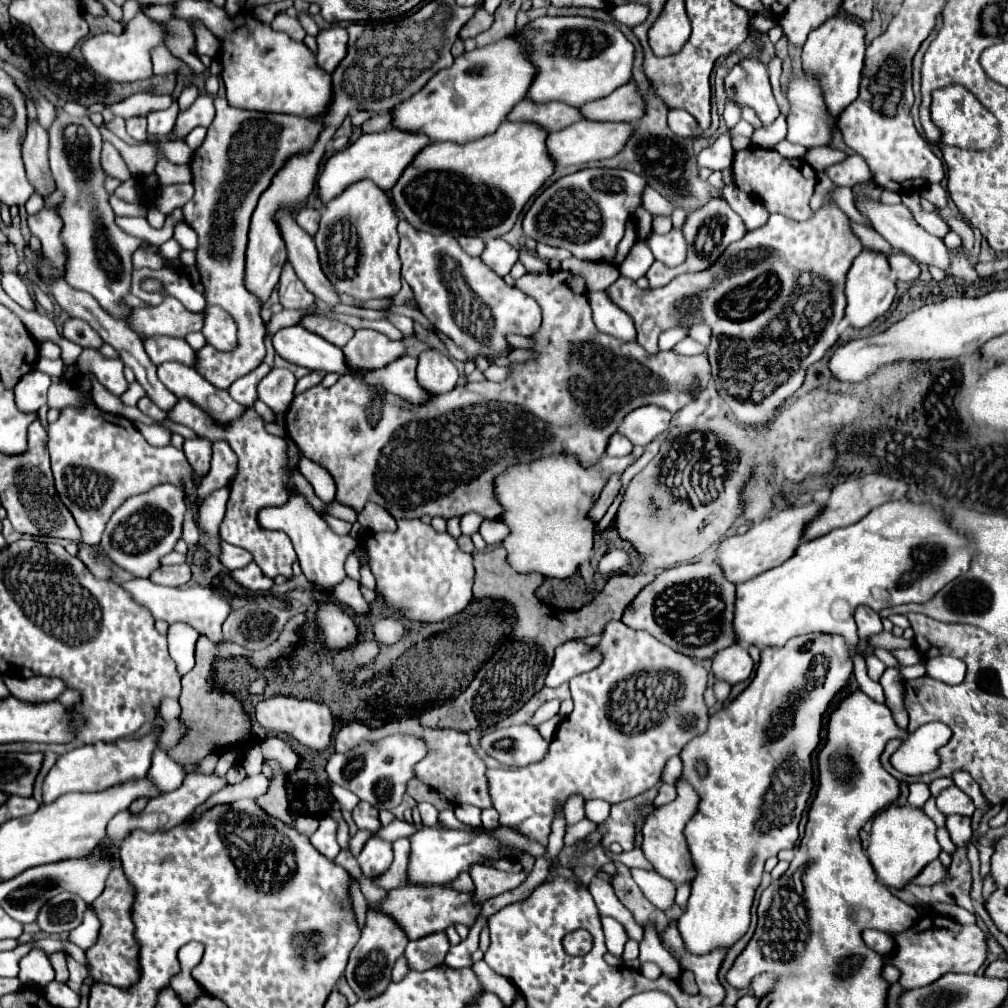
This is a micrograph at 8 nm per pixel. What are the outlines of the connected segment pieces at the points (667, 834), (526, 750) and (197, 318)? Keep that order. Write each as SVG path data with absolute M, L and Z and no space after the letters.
M682 778L676 782L676 790L678 790L678 796L676 796L674 802L666 804L666 806L660 806L646 816L644 826L642 826L642 850L644 850L644 856L654 864L654 870L658 874L670 878L678 886L678 884L688 882L696 876L682 830L696 810L698 796Z
M528 724L510 726L502 730L494 730L482 734L480 748L496 758L504 766L528 766L530 762L538 762L542 754L548 750L548 740L544 740L536 728Z
M167 295L156 308L136 308L130 324L146 338L156 334L184 338L188 332L202 330L204 312L190 312L177 304L176 298Z

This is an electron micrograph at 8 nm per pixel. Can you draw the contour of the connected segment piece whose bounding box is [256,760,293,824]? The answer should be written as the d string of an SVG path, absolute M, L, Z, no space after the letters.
M265 760L265 763L272 768L273 779L270 781L268 791L256 801L268 815L291 824L293 820L288 813L289 803L285 785L287 777L277 761Z

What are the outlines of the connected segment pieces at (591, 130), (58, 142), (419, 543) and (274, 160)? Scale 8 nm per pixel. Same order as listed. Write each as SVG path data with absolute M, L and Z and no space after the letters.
M580 120L568 128L562 128L558 132L550 132L546 138L546 148L550 158L554 160L556 168L562 166L580 166L592 160L602 160L602 158L612 158L614 154L618 154L618 150L622 150L622 146L626 144L626 138L630 136L632 126L630 124L614 124L614 122L586 122Z
M58 108L58 118L48 130L50 134L50 170L56 188L62 190L64 200L56 206L62 220L60 238L68 248L66 282L76 290L84 290L96 298L96 302L116 320L130 322L132 308L124 302L130 294L132 280L132 254L140 246L140 238L126 234L116 224L116 214L108 202L110 194L104 188L106 172L100 164L102 136L90 118L68 116Z
M402 518L396 532L366 532L364 552L376 578L376 594L408 620L442 622L472 602L472 554L462 552L448 532L440 534L422 520Z
M216 98L216 118L208 128L202 146L190 160L190 174L194 184L194 198L182 208L184 222L198 234L196 268L204 286L206 306L224 308L238 324L238 350L232 360L218 364L218 376L204 376L218 388L228 388L236 378L254 370L266 354L264 336L266 328L260 318L260 300L248 292L244 284L246 246L250 216L256 208L260 194L268 188L272 176L282 168L286 158L306 152L320 134L320 122L290 116L290 114L264 114L228 106L226 98Z

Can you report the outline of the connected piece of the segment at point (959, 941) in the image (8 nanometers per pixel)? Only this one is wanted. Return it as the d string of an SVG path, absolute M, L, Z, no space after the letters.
M942 914L924 916L912 928L890 934L890 938L896 942L898 950L896 954L886 954L884 964L892 964L900 970L898 982L906 986L906 990L928 986L946 972L976 974L988 956L986 934L976 924L960 924Z

